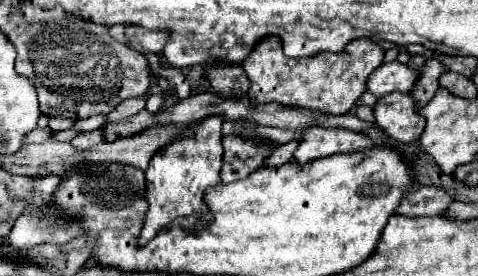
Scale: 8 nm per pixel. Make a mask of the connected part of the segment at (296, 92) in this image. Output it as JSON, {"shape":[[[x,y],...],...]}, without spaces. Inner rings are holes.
{"shape":[[[276,37],[262,39],[256,51],[244,61],[244,71],[250,79],[248,97],[256,105],[280,103],[290,107],[306,107],[332,115],[350,113],[356,101],[366,93],[366,79],[384,63],[384,49],[372,39],[355,39],[346,45],[342,53],[320,53],[306,59],[290,59],[282,51],[282,43]]]}

